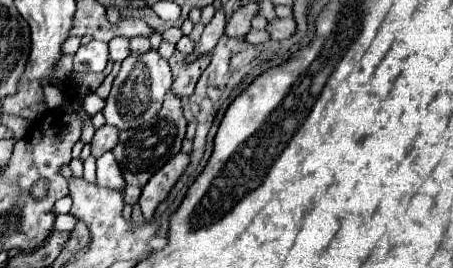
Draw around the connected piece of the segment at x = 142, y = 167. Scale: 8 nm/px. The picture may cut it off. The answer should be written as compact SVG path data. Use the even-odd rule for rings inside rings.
M167 92L159 114L157 114L155 122L149 128L119 132L119 142L117 142L117 146L111 152L115 154L115 160L119 162L123 178L125 178L125 188L123 188L125 202L135 204L139 200L139 196L141 196L143 186L149 182L149 178L171 156L175 156L181 150L181 140L185 138L185 128L187 128L187 120L185 120L183 110L181 110L181 100L173 92Z

